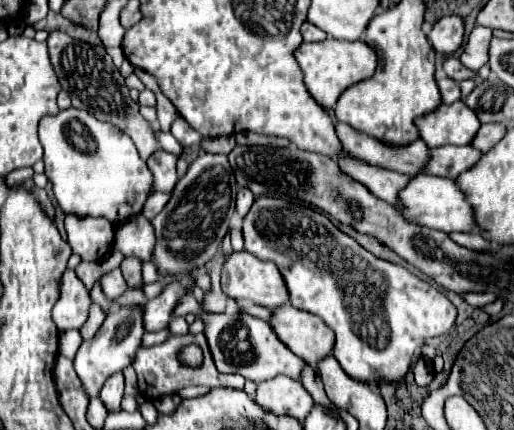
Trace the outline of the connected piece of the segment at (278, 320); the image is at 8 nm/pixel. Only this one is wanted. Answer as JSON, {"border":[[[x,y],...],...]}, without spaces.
{"border":[[[279,306],[273,312],[271,324],[279,340],[309,364],[317,364],[329,356],[335,346],[335,334],[331,328],[311,312]]]}

